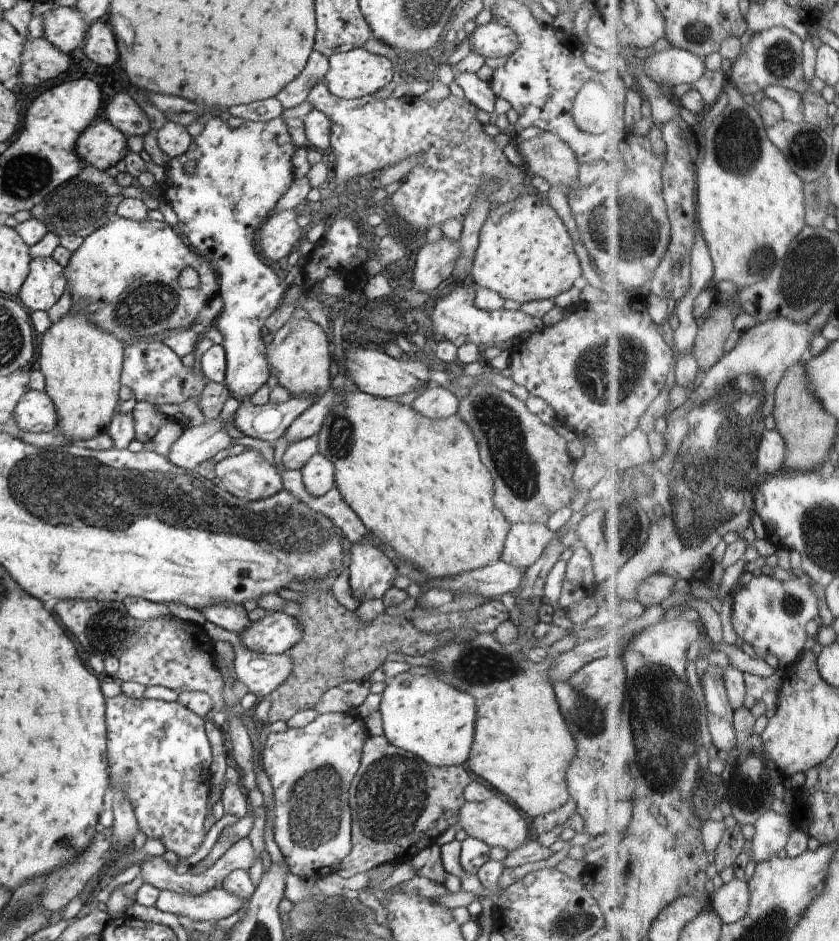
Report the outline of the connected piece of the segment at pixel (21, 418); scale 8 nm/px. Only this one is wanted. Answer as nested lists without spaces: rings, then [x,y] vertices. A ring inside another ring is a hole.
[[[26,391],[14,408],[12,418],[21,431],[48,434],[56,429],[54,403],[44,391]]]

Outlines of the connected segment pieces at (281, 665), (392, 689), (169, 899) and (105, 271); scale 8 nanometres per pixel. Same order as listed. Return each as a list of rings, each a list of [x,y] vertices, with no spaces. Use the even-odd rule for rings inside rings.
[[[208,620],[204,622],[203,627],[208,634],[208,637],[212,640],[228,642],[233,646],[235,649],[233,677],[242,682],[242,684],[248,688],[248,692],[256,694],[259,699],[271,696],[278,686],[282,686],[282,684],[290,678],[294,664],[292,662],[292,658],[290,658],[289,652],[282,653],[280,655],[268,655],[260,654],[260,652],[252,652],[252,650],[248,650],[246,646],[242,646],[242,642],[240,642],[239,635],[236,632],[225,630],[224,628],[214,624],[214,622],[208,622]]]
[[[404,671],[392,678],[381,694],[379,710],[382,715],[383,735],[390,744],[415,754],[430,766],[463,765],[468,760],[478,718],[476,700],[468,692],[438,680],[435,675],[418,676]]]
[[[217,886],[200,896],[161,890],[155,907],[162,912],[171,912],[176,916],[184,915],[198,922],[202,920],[216,922],[238,912],[245,902],[246,900],[238,898],[236,894]]]
[[[115,216],[106,226],[101,226],[87,236],[82,244],[71,253],[64,268],[67,287],[72,298],[70,312],[84,310],[90,322],[100,326],[106,334],[112,334],[125,345],[131,341],[162,337],[169,330],[190,328],[202,307],[209,299],[218,295],[220,284],[210,262],[188,246],[174,227],[166,221],[154,219],[135,221]],[[184,268],[197,270],[200,285],[184,289],[178,283],[178,276]]]

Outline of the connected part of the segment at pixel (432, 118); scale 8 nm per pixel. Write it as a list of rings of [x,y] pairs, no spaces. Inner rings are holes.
[[[322,82],[312,87],[306,100],[312,104],[313,109],[326,113],[326,116],[330,118],[330,130],[332,131],[330,152],[333,167],[336,169],[334,177],[338,184],[338,188],[334,192],[344,192],[344,184],[350,178],[370,174],[374,170],[378,172],[382,168],[398,164],[398,162],[418,156],[418,154],[424,156],[422,162],[418,162],[404,176],[400,190],[394,194],[394,200],[392,200],[398,210],[394,214],[394,218],[398,218],[398,222],[402,222],[402,226],[406,226],[406,230],[410,230],[410,234],[426,234],[426,231],[430,230],[432,226],[442,227],[451,216],[466,215],[470,210],[472,200],[476,198],[476,192],[490,178],[498,180],[498,188],[488,196],[488,202],[492,204],[492,207],[512,202],[514,199],[526,195],[530,190],[524,184],[525,167],[517,167],[510,161],[508,162],[502,148],[498,148],[494,137],[484,131],[484,125],[476,118],[477,106],[468,99],[464,100],[464,98],[452,94],[437,103],[426,102],[420,97],[393,98],[392,95],[385,99],[380,99],[375,95],[343,99],[331,94]]]

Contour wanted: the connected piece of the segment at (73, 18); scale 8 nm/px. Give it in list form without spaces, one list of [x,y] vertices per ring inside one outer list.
[[[61,6],[43,15],[44,38],[58,50],[72,55],[80,52],[89,23],[75,7]]]

